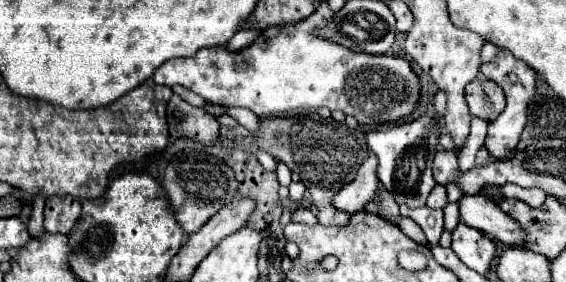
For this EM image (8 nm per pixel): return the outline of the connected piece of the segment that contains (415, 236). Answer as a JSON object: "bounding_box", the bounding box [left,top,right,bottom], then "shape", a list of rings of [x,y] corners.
{"bounding_box":[398,217,427,244],"shape":[[[402,217],[398,227],[405,235],[407,235],[409,238],[411,238],[418,244],[427,244],[426,237],[423,231],[421,230],[420,226],[410,218]]]}

